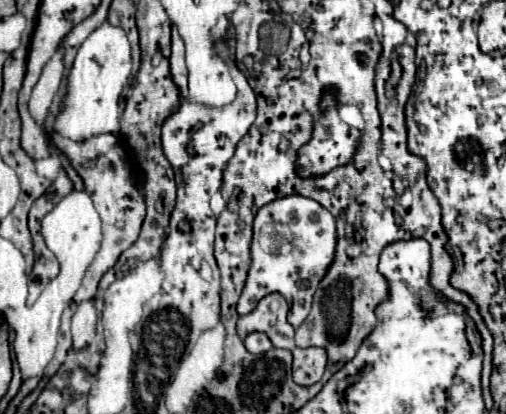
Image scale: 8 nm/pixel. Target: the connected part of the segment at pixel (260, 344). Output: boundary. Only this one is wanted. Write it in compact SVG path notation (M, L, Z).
M262 332L249 334L248 337L244 339L244 345L246 345L246 349L248 349L250 353L266 353L266 351L272 347L268 335Z

